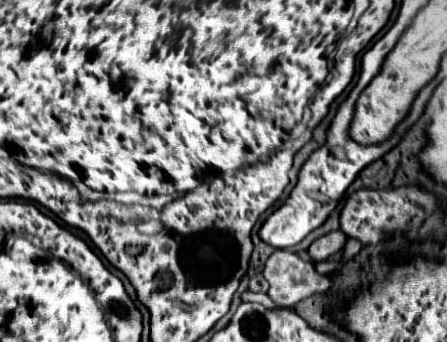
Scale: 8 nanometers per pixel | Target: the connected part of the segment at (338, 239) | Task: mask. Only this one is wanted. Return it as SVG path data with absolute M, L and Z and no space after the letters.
M329 232L313 242L313 252L317 254L317 262L323 262L331 254L341 250L343 246L345 246L345 234L343 232Z

